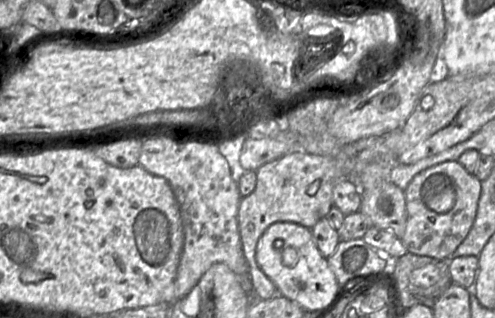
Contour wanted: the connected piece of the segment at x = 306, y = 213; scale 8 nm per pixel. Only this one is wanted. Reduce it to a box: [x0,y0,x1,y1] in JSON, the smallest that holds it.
[238,136,384,300]

